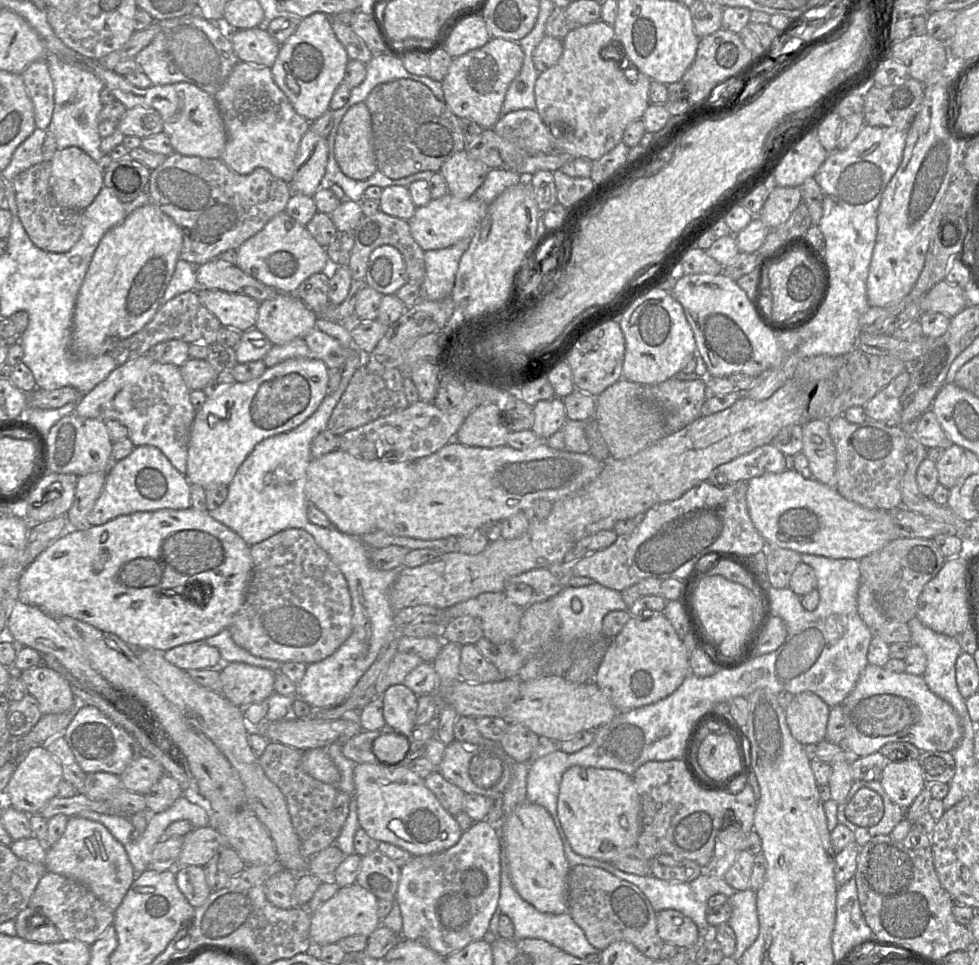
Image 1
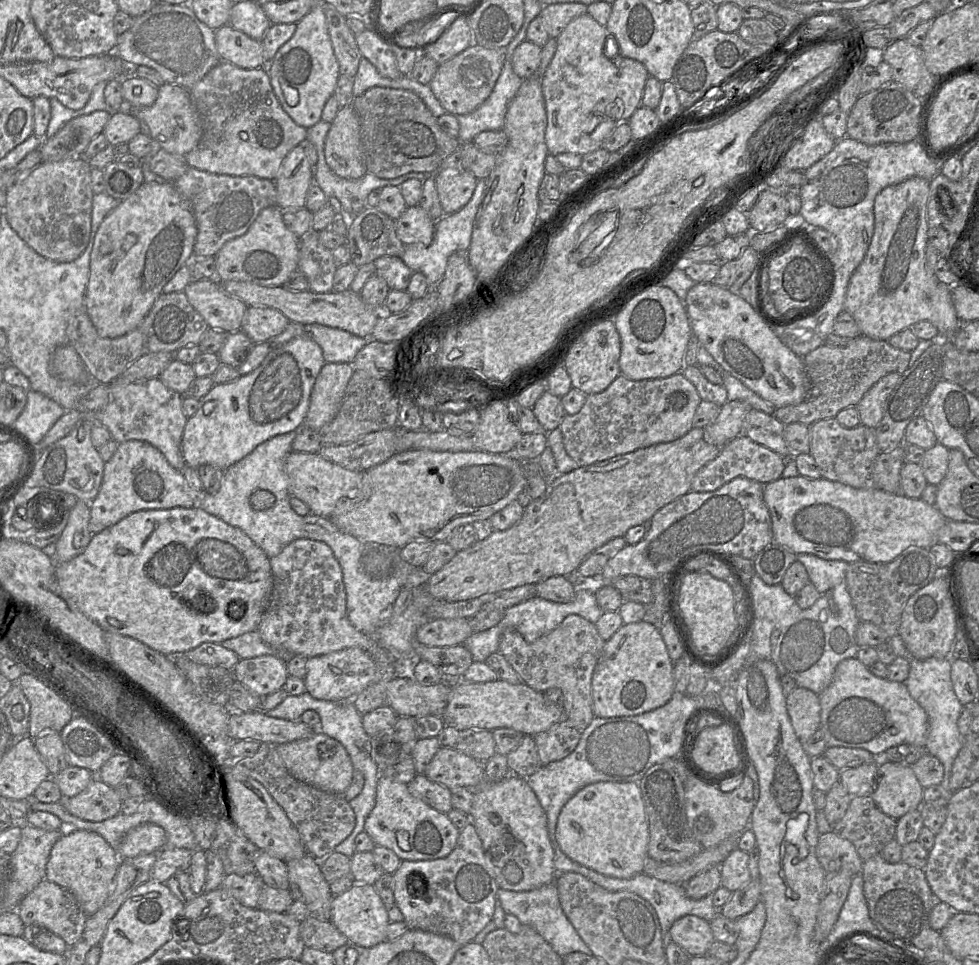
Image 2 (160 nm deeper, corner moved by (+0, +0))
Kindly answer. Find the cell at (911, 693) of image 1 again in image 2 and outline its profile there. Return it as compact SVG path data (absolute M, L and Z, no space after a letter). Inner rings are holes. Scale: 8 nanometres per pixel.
M857 658L841 661L833 674L829 686L818 695L820 700L820 729L825 733L827 747L862 748L876 759L884 759L887 749L898 745L925 747L928 736L926 711L910 695L905 683L879 678Z

